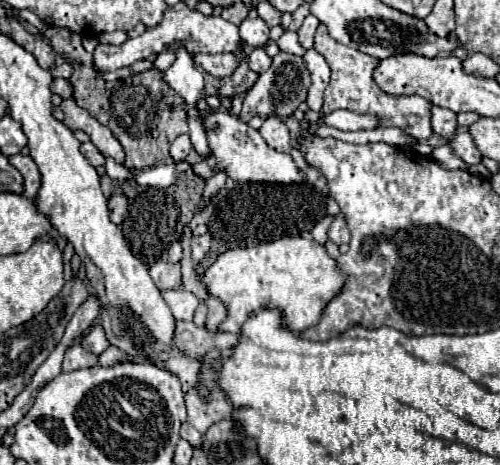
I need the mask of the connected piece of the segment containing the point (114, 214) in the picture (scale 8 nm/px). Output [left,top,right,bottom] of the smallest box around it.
[109,194,127,226]

